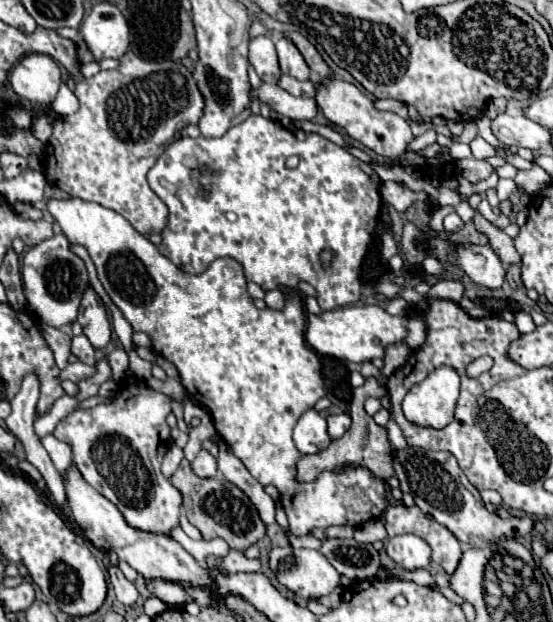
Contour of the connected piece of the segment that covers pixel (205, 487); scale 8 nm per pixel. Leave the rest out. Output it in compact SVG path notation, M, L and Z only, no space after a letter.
M178 468L172 474L170 482L174 482L174 486L184 496L186 518L202 532L206 540L218 536L224 538L230 544L230 548L246 550L264 536L264 532L252 532L252 502L232 482L222 478L200 478L192 472L192 468Z

